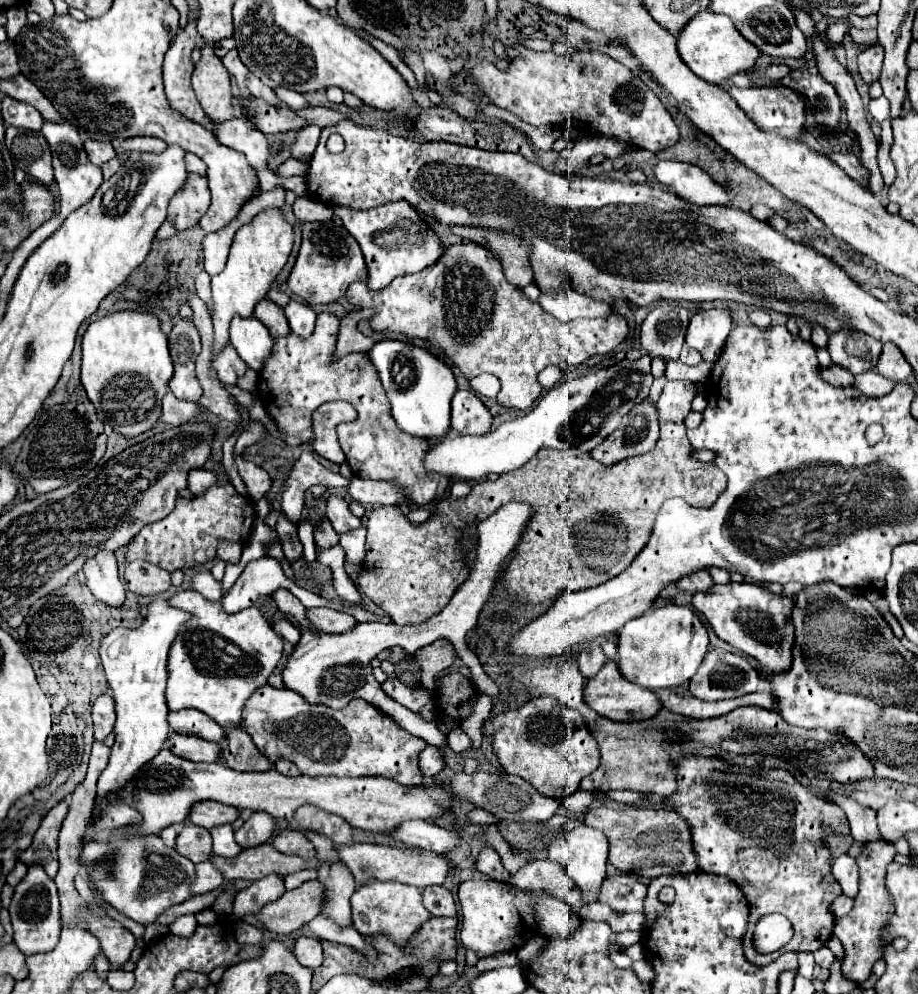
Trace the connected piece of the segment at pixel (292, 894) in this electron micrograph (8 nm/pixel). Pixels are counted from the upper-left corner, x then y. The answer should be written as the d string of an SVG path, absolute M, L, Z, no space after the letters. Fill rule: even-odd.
M318 879L309 880L297 889L287 890L283 899L265 905L257 919L265 923L267 931L289 935L321 913L323 899L325 893Z

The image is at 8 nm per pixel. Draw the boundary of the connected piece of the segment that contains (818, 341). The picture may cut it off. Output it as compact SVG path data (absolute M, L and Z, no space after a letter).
M813 325L812 332L811 332L811 342L816 347L825 348L828 341L828 334L827 331L821 327L820 325Z

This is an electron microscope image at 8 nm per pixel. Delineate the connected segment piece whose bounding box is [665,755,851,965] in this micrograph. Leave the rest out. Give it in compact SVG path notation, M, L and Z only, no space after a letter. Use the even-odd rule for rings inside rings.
M683 755L677 759L675 771L677 791L665 799L665 805L687 821L697 867L733 879L751 905L749 927L743 937L749 961L767 965L783 951L821 949L831 939L835 925L829 907L843 893L831 873L831 855L823 841L831 831L851 839L845 811L811 793L787 769L745 769L721 757ZM767 913L785 915L795 927L795 937L779 953L761 955L753 949L753 929Z

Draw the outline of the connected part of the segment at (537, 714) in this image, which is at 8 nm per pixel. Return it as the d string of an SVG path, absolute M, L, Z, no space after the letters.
M533 697L517 709L509 709L499 715L493 715L483 723L481 731L483 735L493 735L491 747L493 747L493 753L497 755L499 765L505 769L505 773L517 775L529 781L541 795L555 797L561 801L571 793L575 793L579 789L581 779L591 775L599 767L599 747L583 721L561 721L559 709L561 709L561 703L555 697Z

